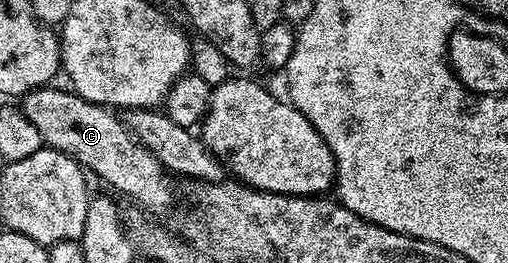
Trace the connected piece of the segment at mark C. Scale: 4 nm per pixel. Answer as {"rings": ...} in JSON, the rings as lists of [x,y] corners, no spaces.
{"rings":[[[51,84],[41,86],[38,90],[30,90],[21,98],[23,114],[40,132],[44,143],[52,150],[68,154],[73,161],[83,167],[84,171],[90,172],[92,175],[95,173],[101,181],[108,182],[116,190],[116,192],[114,191],[116,195],[124,194],[125,197],[132,198],[141,209],[148,210],[151,214],[165,213],[175,202],[175,190],[171,187],[172,175],[160,164],[157,156],[153,156],[153,152],[149,152],[149,148],[145,148],[145,144],[141,144],[134,134],[127,131],[127,125],[114,109],[98,106],[95,102],[85,100],[70,88],[54,90],[53,87],[54,85]]]}

